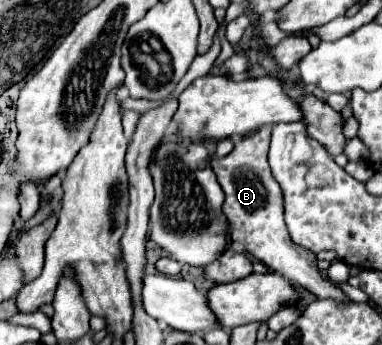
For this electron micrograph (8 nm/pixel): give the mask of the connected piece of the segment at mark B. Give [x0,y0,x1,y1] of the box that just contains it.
[211,127,347,301]

